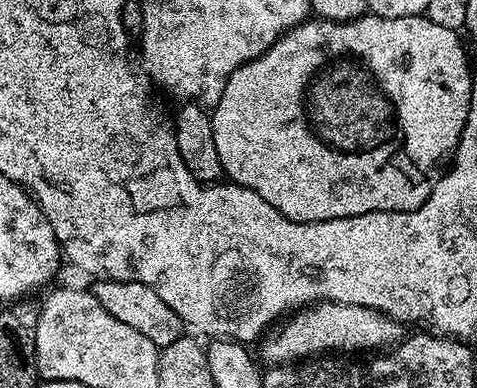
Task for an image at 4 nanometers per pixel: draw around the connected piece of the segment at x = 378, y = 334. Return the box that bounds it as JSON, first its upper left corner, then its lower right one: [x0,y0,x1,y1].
[258,301,404,363]

